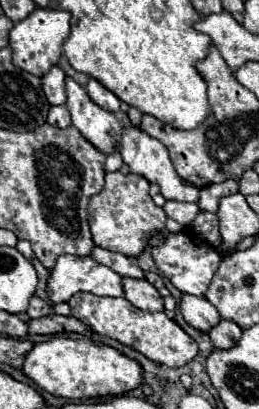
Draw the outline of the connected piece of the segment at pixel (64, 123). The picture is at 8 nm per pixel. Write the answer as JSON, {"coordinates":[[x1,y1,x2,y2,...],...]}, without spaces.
{"coordinates":[[55,105,49,109,49,115,47,115,47,123,49,125,57,125,59,129,65,129,71,125,71,115,67,111,67,107,63,105]]}

